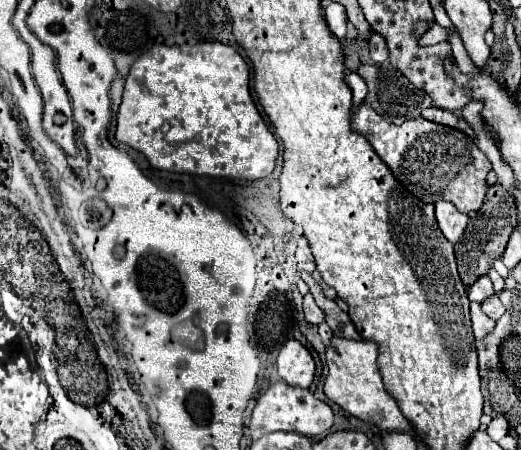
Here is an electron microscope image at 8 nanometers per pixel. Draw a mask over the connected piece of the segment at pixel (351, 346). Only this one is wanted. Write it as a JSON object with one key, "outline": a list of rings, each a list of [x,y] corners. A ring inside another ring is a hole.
{"outline":[[[334,335],[326,345],[326,365],[330,373],[324,383],[324,393],[332,403],[340,405],[350,415],[368,421],[382,431],[410,431],[410,423],[400,413],[398,403],[382,385],[382,375],[378,371],[376,357],[378,357],[378,345],[374,341],[370,339],[354,341]]]}

